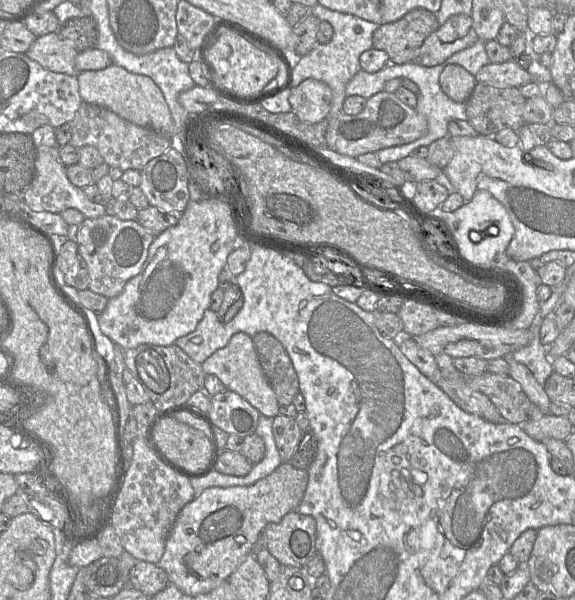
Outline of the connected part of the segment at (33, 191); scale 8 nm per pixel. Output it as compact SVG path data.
M59 146L36 148L35 176L23 197L27 206L35 212L60 214L73 208L81 212L85 219L97 219L106 215L105 203L95 203L88 199L82 188L73 185L67 177L66 166L59 158Z

